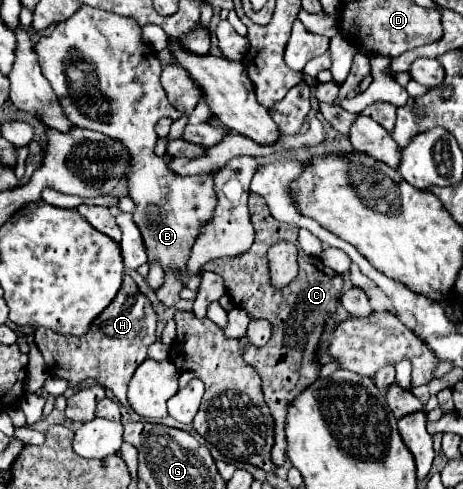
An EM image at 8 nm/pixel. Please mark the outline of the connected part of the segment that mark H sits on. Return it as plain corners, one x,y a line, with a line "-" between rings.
131,276
123,278
123,286
113,298
111,306
91,322
87,334
75,336
61,336
47,328
35,330
35,344
45,358
45,366
49,374
69,380
71,386
79,384
85,378
97,378
105,388
109,388
115,398
129,408
125,400
127,384
133,378
137,366
147,358
147,348
157,340
157,314
145,294
139,292
135,280

